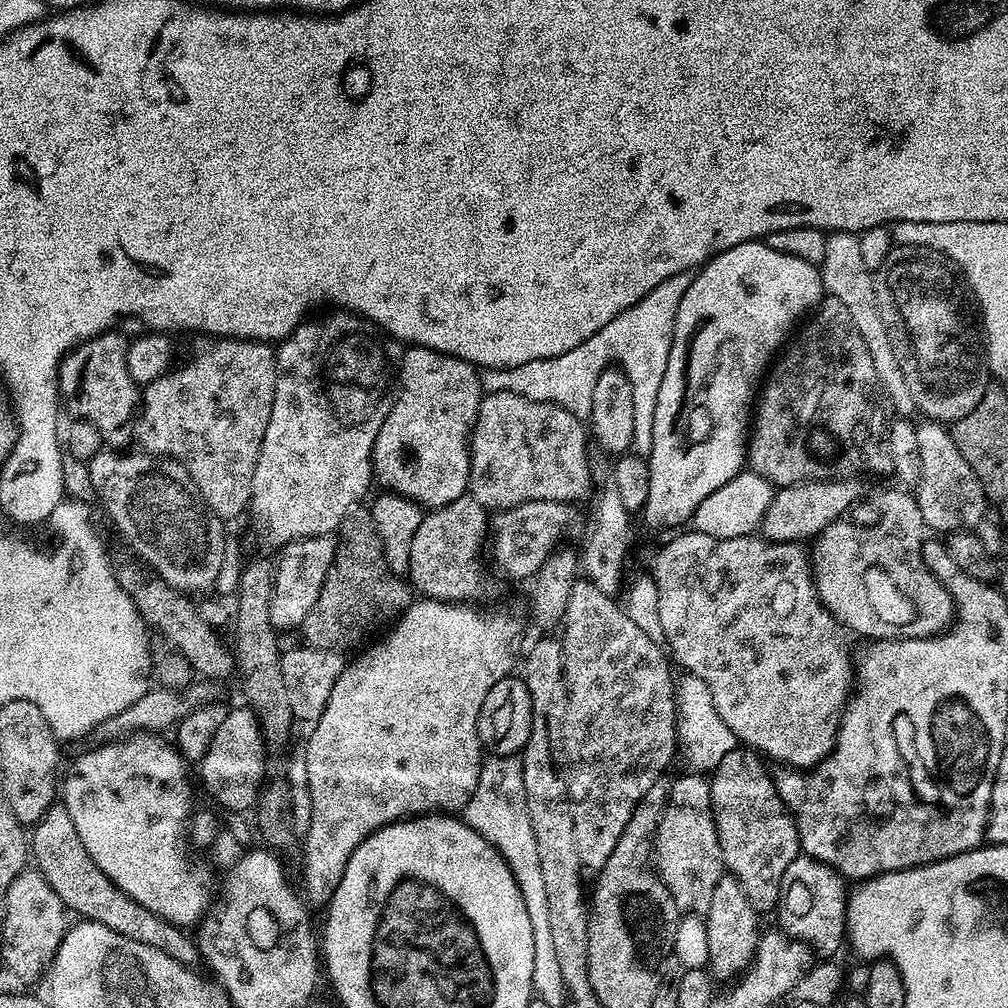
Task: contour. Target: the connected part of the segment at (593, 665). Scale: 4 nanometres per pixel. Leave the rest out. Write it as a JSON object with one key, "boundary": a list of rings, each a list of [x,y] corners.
{"boundary":[[[580,582],[575,585],[570,594],[569,601],[566,602],[566,614],[562,625],[562,643],[564,645],[564,685],[568,691],[568,705],[562,725],[562,735],[564,737],[564,758],[568,770],[568,797],[572,803],[572,813],[574,814],[574,843],[578,845],[578,858],[585,869],[599,870],[610,858],[614,846],[618,846],[618,838],[622,838],[622,830],[626,830],[626,822],[634,814],[640,799],[654,786],[656,780],[665,775],[668,763],[675,756],[678,756],[678,717],[676,714],[676,684],[672,672],[668,669],[669,657],[661,645],[650,642],[642,630],[634,626],[625,609],[621,607],[613,597],[602,594],[602,590],[595,588],[593,584]]]}

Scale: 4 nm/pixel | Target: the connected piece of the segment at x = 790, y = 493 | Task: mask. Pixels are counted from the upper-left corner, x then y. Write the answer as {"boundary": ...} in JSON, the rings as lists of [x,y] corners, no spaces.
{"boundary":[[[856,478],[846,480],[809,480],[775,489],[768,513],[764,515],[762,536],[765,540],[804,542],[820,535],[820,531],[841,519],[855,505],[861,503],[864,488]]]}

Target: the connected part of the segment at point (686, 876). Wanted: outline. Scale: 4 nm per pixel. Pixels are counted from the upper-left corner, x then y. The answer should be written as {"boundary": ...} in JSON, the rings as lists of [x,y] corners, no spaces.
{"boundary":[[[688,774],[671,781],[668,805],[660,815],[654,833],[654,868],[670,890],[681,913],[707,913],[714,886],[726,869],[712,816],[712,785],[703,775]]]}

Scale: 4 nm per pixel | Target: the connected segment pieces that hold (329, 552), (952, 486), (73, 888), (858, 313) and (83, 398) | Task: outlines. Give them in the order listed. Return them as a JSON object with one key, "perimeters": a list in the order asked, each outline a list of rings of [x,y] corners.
{"perimeters":[[[[329,534],[311,536],[308,540],[294,540],[279,549],[280,561],[277,559],[274,564],[272,597],[268,602],[273,628],[296,630],[303,624],[306,614],[314,610],[314,602],[318,602],[318,594],[322,594],[322,582],[326,582],[326,574],[332,569],[337,547],[337,537]]],[[[923,421],[917,427],[921,476],[916,486],[916,497],[927,529],[950,534],[959,530],[975,529],[986,514],[988,499],[981,480],[973,467],[957,448],[951,433],[937,421]]],[[[53,803],[31,829],[30,852],[33,857],[49,856],[56,860],[53,864],[48,860],[35,861],[34,868],[52,885],[69,913],[77,912],[80,915],[77,917],[106,926],[114,930],[114,934],[154,946],[154,950],[162,950],[162,954],[170,954],[170,958],[183,964],[196,966],[201,963],[202,957],[195,939],[189,933],[187,936],[184,933],[187,931],[181,925],[171,924],[166,918],[146,910],[146,906],[134,902],[134,898],[126,895],[109,876],[102,874],[94,858],[90,858],[86,846],[82,846],[82,838],[78,838],[78,826],[74,826],[74,818],[70,818],[70,810],[66,810],[64,803]]],[[[833,232],[826,242],[826,258],[818,266],[820,280],[824,283],[824,290],[828,296],[838,298],[846,310],[850,310],[850,318],[862,334],[862,342],[866,342],[866,350],[870,350],[870,358],[874,358],[874,370],[878,370],[878,378],[886,393],[889,405],[897,408],[899,415],[912,418],[918,409],[914,394],[910,394],[910,386],[902,374],[902,366],[898,366],[898,358],[890,346],[890,334],[886,334],[886,322],[882,322],[880,306],[876,302],[876,281],[874,272],[868,269],[864,261],[864,248],[860,245],[861,237],[854,232]]],[[[119,330],[103,332],[94,338],[84,341],[77,348],[73,348],[64,357],[60,365],[60,387],[65,397],[76,403],[75,415],[82,420],[88,420],[102,434],[105,445],[112,450],[124,450],[133,443],[134,429],[138,423],[138,413],[142,408],[142,388],[130,378],[130,370],[126,366],[126,354],[128,353],[129,337]]]]}

